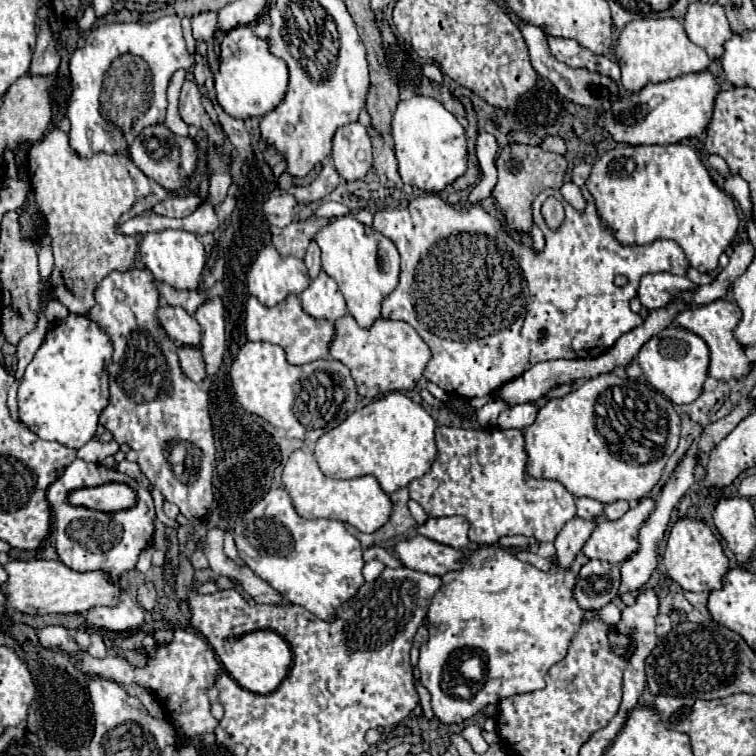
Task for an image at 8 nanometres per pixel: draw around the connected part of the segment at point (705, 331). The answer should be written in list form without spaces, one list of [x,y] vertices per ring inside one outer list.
[[[715,300],[707,306],[701,306],[701,308],[695,308],[695,310],[685,310],[681,312],[673,324],[681,326],[681,328],[687,328],[691,332],[695,332],[697,336],[701,336],[709,350],[711,350],[711,366],[709,366],[709,376],[711,378],[717,378],[717,380],[723,380],[723,382],[729,382],[733,378],[743,378],[751,372],[751,362],[745,354],[745,348],[739,344],[739,340],[733,336],[733,330],[735,326],[739,324],[741,320],[741,310],[737,308],[737,304],[729,302],[729,300]]]

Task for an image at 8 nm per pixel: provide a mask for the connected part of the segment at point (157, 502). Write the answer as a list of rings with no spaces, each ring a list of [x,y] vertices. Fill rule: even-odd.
[[[151,484],[151,487],[152,488],[150,490],[150,494],[153,498],[155,511],[156,511],[156,517],[161,522],[165,522],[165,526],[173,526],[173,528],[177,528],[177,526],[179,526],[179,524],[177,524],[177,522],[175,522],[175,520],[171,520],[171,518],[167,517],[164,514],[164,510],[163,510],[164,498],[162,496],[161,492],[159,492],[158,488],[156,486],[153,486],[153,484]]]

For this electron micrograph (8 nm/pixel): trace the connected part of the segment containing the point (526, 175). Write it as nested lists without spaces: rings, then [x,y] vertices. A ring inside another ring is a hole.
[[[507,144],[499,150],[497,160],[497,184],[491,192],[497,208],[507,218],[509,228],[517,232],[531,234],[533,218],[531,218],[531,204],[539,192],[545,188],[561,188],[563,176],[567,172],[567,160],[561,154],[545,152],[539,146],[527,146],[527,144]]]

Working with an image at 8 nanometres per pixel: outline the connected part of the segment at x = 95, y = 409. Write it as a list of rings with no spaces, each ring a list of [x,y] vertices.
[[[69,314],[57,322],[41,342],[17,390],[19,420],[43,440],[55,440],[67,448],[81,448],[95,438],[101,410],[109,404],[107,360],[113,346],[97,322],[81,314]]]

